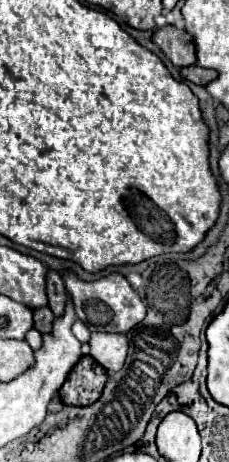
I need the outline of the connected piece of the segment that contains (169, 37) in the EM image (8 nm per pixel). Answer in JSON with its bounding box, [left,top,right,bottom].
[152,25,196,67]

